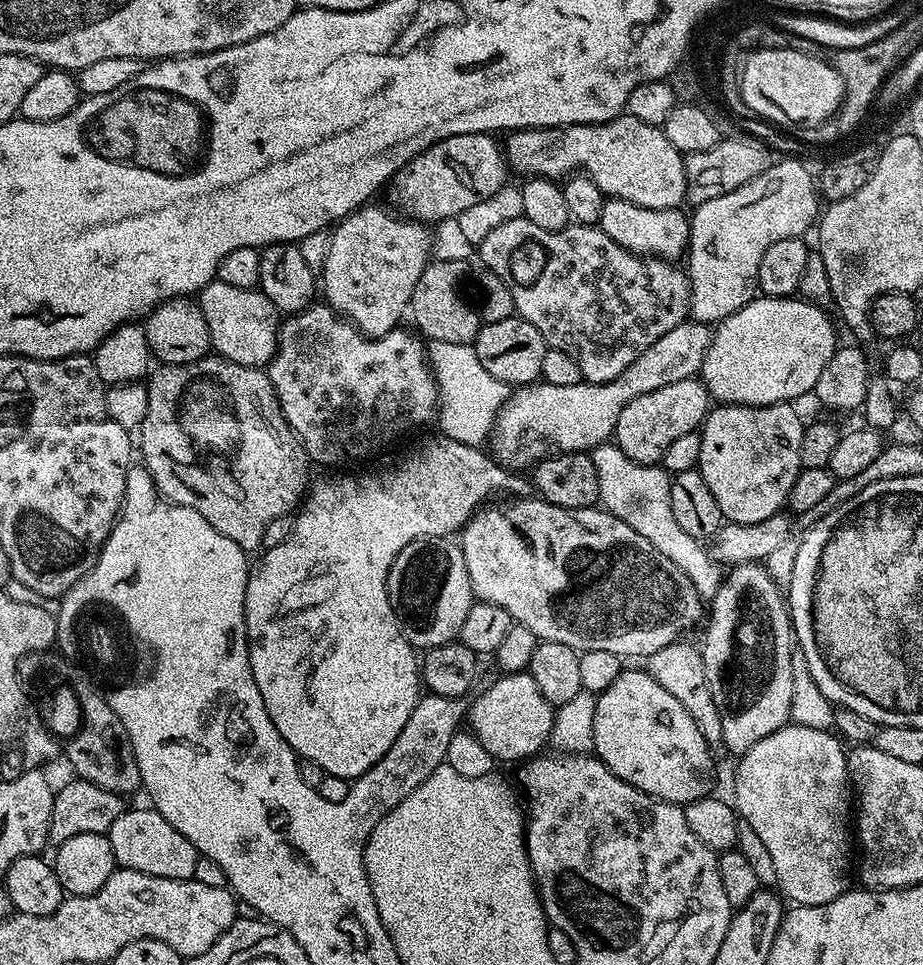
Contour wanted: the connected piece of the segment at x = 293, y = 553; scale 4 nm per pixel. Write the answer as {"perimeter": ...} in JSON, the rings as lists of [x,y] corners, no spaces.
{"perimeter":[[[443,434],[428,436],[408,448],[397,460],[384,464],[381,468],[372,468],[369,472],[360,472],[357,476],[328,476],[309,487],[298,511],[292,521],[292,533],[286,542],[267,549],[260,561],[248,573],[246,586],[246,602],[244,603],[244,621],[248,635],[248,657],[250,670],[254,674],[254,682],[258,682],[258,694],[262,694],[262,702],[266,702],[266,714],[270,714],[270,722],[278,726],[278,734],[286,738],[289,746],[296,751],[300,760],[318,762],[322,770],[329,776],[341,776],[343,780],[353,781],[370,766],[374,766],[394,746],[394,738],[402,734],[402,726],[406,726],[406,718],[414,710],[416,701],[422,695],[422,681],[418,667],[418,656],[411,642],[404,637],[398,618],[390,606],[388,597],[388,575],[390,566],[394,566],[394,558],[410,546],[410,542],[422,540],[425,536],[448,536],[472,519],[474,513],[485,503],[487,496],[495,492],[516,492],[517,497],[528,498],[533,495],[532,481],[527,475],[517,474],[505,468],[494,459],[483,447],[474,444],[454,442],[454,438]]]}

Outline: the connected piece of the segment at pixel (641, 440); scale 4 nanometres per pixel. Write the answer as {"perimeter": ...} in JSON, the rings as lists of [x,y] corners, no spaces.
{"perimeter":[[[699,379],[670,382],[670,386],[658,386],[650,394],[634,398],[618,414],[614,443],[626,454],[640,464],[659,465],[664,459],[670,442],[682,438],[682,434],[697,431],[703,425],[704,417],[710,411],[710,397]]]}

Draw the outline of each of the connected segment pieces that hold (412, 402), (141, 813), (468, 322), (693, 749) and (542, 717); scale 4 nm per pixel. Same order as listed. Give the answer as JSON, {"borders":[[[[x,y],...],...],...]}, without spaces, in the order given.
{"borders":[[[[313,302],[306,310],[291,313],[281,323],[276,356],[266,371],[272,379],[286,422],[302,442],[313,465],[364,460],[379,448],[386,447],[391,440],[431,420],[433,423],[440,402],[436,379],[428,362],[425,341],[409,332],[397,330],[375,338],[365,336],[324,302]]],[[[151,806],[129,807],[121,816],[114,818],[114,826],[110,826],[106,835],[121,868],[158,878],[191,880],[198,867],[198,853],[194,845],[182,838],[182,834],[178,834],[178,830],[174,830],[174,826],[170,826],[170,822],[166,822],[166,818],[162,818],[162,814]]],[[[433,259],[422,270],[418,286],[414,286],[410,305],[410,320],[416,323],[415,331],[429,341],[472,344],[480,332],[480,313],[464,301],[460,293],[460,275],[466,270],[465,262],[442,262]]],[[[646,670],[621,671],[605,692],[599,693],[594,710],[594,754],[622,782],[630,782],[638,790],[671,804],[685,805],[709,795],[712,788],[713,749],[702,738],[694,718],[686,714],[686,706],[673,698]]],[[[509,672],[499,677],[480,697],[471,701],[466,713],[466,724],[472,734],[486,746],[493,761],[520,760],[527,761],[545,751],[552,739],[553,705],[542,698],[538,682],[529,672]]]]}

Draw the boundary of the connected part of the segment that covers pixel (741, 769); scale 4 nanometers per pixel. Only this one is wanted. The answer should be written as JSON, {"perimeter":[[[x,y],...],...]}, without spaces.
{"perimeter":[[[789,722],[774,734],[762,738],[758,746],[739,757],[737,764],[740,765],[736,768],[734,807],[739,819],[754,826],[754,834],[758,834],[766,845],[774,862],[779,891],[796,906],[818,906],[849,891],[848,867],[854,864],[854,844],[850,839],[850,813],[854,800],[848,783],[845,745],[832,732],[810,730],[808,726]]]}

